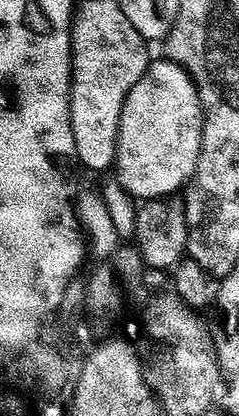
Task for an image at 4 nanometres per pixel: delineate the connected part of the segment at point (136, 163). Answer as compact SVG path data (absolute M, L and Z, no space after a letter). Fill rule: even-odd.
M168 60L150 61L145 75L138 80L135 88L131 88L131 92L127 92L127 100L119 116L115 178L137 200L176 195L197 170L197 161L201 155L202 121L201 95L197 92L196 82L184 67Z

